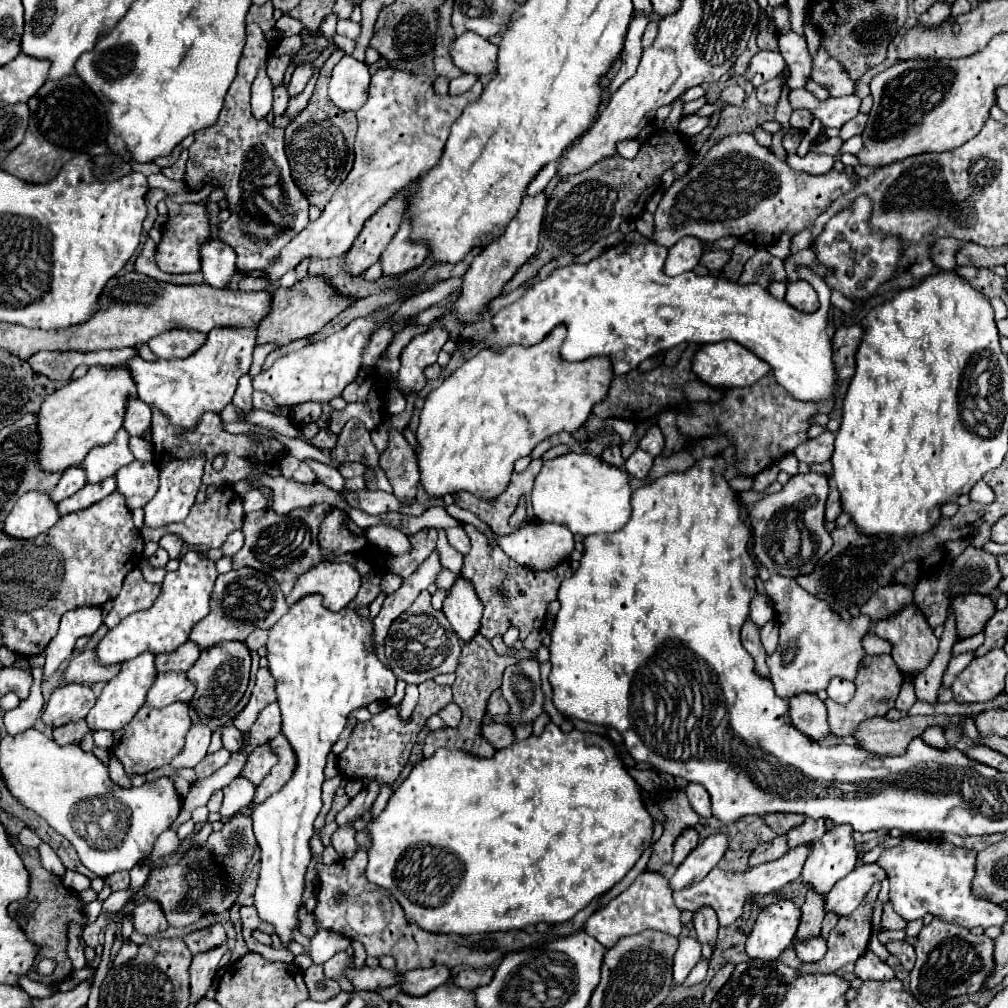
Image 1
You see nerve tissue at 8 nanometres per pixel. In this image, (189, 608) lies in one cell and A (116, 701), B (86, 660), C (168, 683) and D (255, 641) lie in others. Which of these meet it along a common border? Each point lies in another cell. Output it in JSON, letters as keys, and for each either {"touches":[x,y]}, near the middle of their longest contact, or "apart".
{"A":{"touches":[139,655]},"B":{"touches":[102,662]},"C":"apart","D":"apart"}

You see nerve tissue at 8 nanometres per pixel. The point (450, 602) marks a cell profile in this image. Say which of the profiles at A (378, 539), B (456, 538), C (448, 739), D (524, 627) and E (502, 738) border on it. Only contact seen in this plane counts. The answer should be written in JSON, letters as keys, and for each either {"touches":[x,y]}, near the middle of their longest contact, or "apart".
{"A":"apart","B":"apart","C":{"touches":[469,639]},"D":{"touches":[478,599]},"E":"apart"}

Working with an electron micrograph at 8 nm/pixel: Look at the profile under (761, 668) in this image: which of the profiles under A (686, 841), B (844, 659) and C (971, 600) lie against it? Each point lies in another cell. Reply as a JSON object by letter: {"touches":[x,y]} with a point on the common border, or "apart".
{"A":"apart","B":{"touches":[767,666]},"C":"apart"}

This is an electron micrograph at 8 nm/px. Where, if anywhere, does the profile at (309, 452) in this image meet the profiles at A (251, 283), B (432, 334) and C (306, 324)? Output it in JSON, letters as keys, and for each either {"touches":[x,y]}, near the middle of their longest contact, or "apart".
{"A":"apart","B":"apart","C":"apart"}

